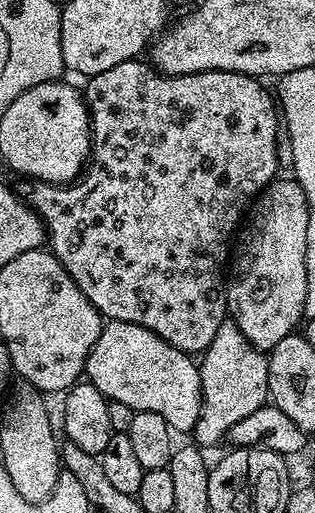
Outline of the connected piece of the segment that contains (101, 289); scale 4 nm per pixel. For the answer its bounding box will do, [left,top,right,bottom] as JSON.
[23,59,279,355]

